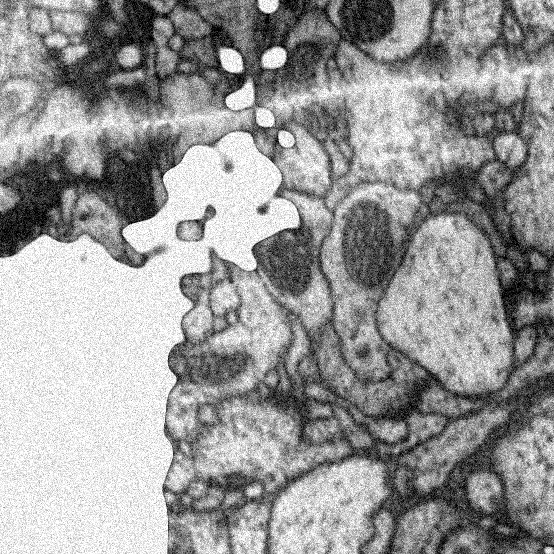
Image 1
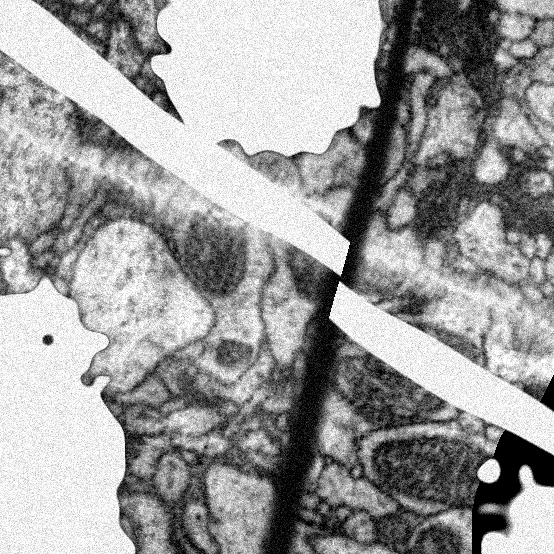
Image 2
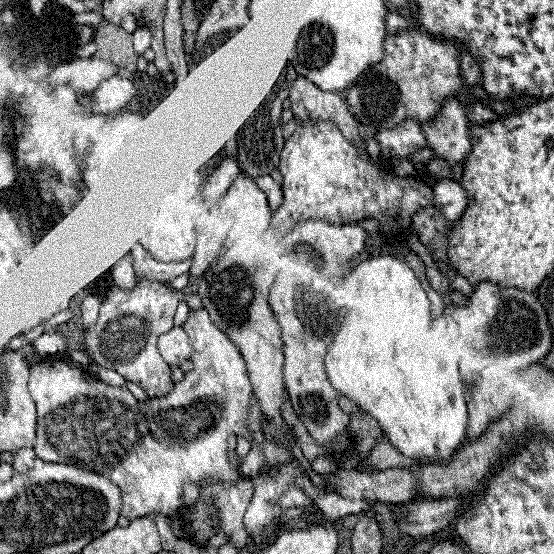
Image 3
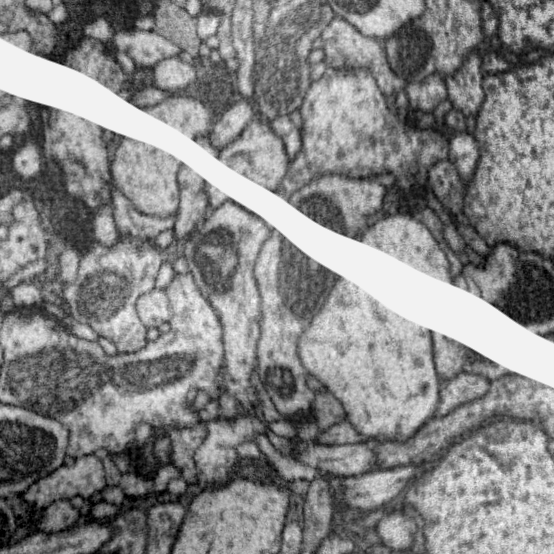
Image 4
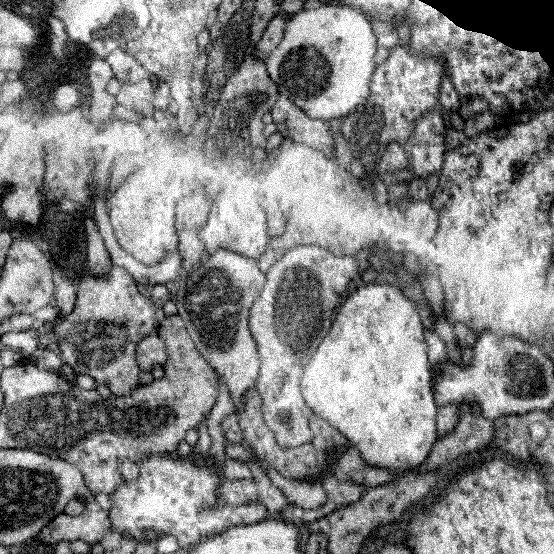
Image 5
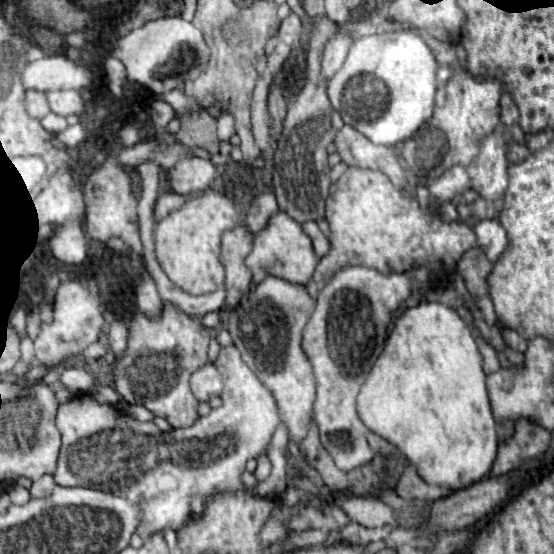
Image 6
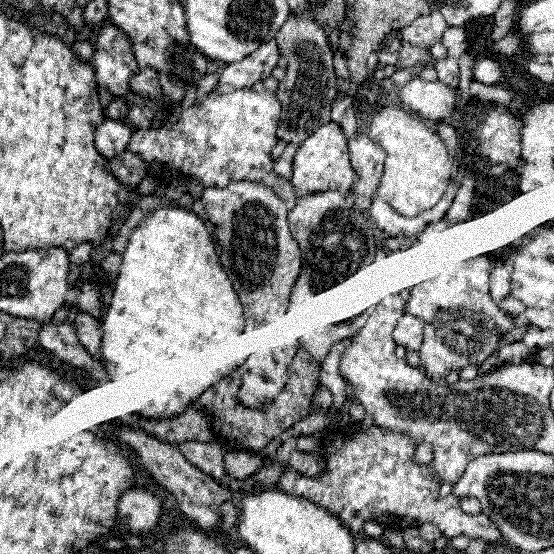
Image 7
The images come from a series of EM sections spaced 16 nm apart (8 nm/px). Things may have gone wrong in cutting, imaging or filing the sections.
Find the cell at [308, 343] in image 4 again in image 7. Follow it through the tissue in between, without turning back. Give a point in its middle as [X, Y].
[174, 307]

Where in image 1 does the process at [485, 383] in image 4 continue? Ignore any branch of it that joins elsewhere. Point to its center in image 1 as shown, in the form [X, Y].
[551, 356]

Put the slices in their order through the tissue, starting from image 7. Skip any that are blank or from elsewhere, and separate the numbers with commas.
7, 1, 5, 6, 2, 3, 4

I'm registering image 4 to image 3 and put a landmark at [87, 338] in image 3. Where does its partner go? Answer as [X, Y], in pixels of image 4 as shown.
[65, 292]

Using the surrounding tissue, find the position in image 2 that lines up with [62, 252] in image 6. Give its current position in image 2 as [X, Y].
[498, 174]

